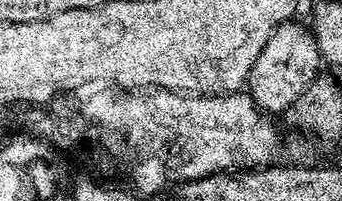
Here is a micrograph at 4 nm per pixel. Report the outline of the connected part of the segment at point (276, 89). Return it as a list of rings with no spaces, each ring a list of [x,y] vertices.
[[[296,21],[284,22],[271,35],[264,49],[257,56],[249,73],[248,92],[258,108],[267,114],[289,110],[301,93],[313,83],[322,67],[318,43],[309,28],[304,29]]]

